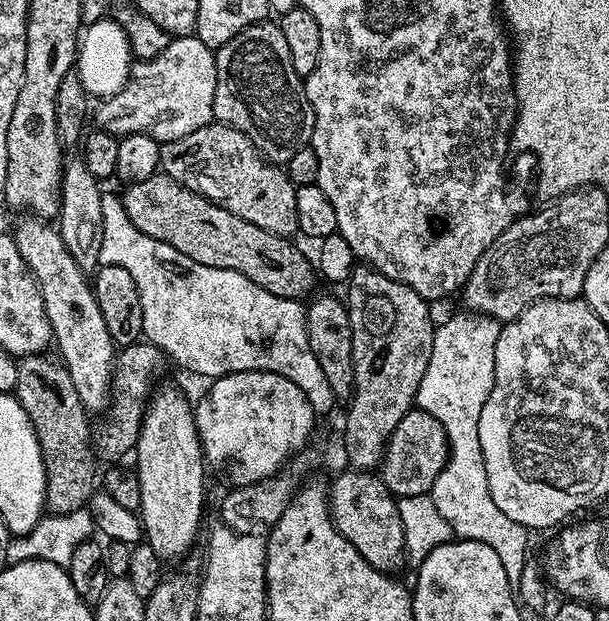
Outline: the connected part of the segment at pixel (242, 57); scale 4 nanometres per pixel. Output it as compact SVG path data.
M262 21L251 25L243 29L243 33L231 37L231 41L227 41L222 47L216 48L217 80L213 118L216 122L239 129L239 133L252 139L257 152L270 163L286 165L295 153L310 146L315 117L311 101L305 92L302 76L297 75L295 65L291 65L291 53L287 53L287 41L283 38L283 29L276 22L269 22Z

